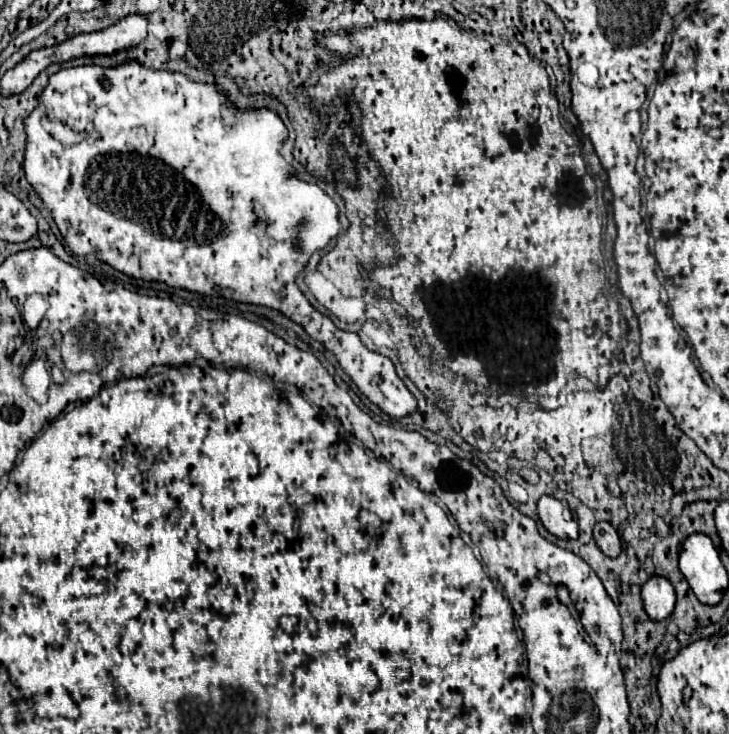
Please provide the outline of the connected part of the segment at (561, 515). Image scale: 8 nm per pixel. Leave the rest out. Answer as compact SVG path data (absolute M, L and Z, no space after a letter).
M544 495L538 501L538 517L544 525L544 529L560 539L576 539L578 537L578 521L570 513L568 505L564 501L558 501L556 497Z

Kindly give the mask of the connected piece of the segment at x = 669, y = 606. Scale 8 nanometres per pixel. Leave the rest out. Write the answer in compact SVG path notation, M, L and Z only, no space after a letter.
M652 577L642 585L642 601L648 617L652 621L662 621L670 617L674 609L676 603L674 587L664 577Z

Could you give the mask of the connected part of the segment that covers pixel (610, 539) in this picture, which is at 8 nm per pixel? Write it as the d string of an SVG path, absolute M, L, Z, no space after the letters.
M600 521L594 527L594 539L596 545L600 547L600 551L608 557L618 557L622 551L622 543L618 537L618 531L608 523L608 521Z

